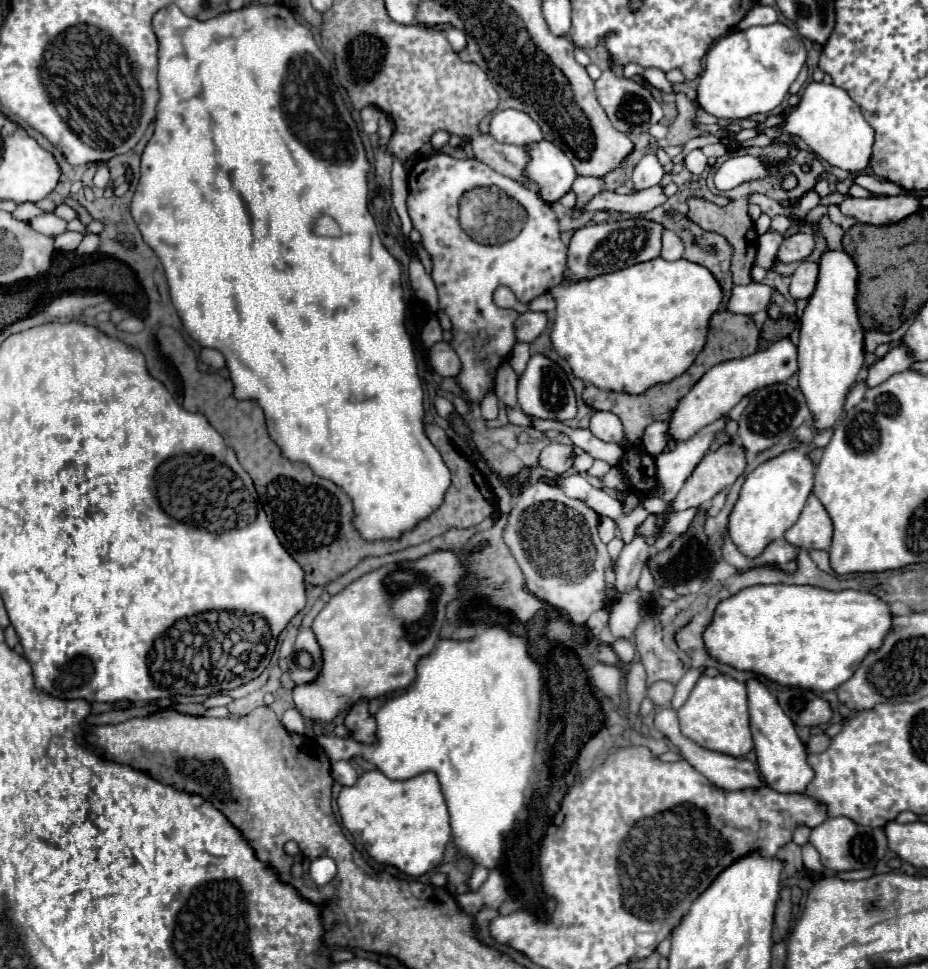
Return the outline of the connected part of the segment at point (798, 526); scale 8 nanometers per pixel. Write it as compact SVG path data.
M814 494L808 496L800 518L796 520L794 526L786 530L784 538L792 546L802 548L802 550L828 550L830 548L832 520Z

